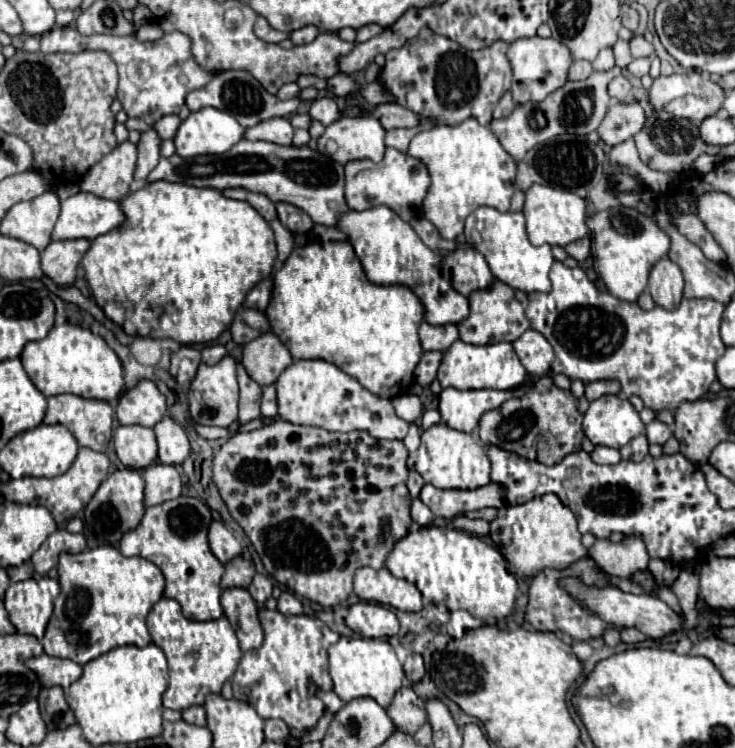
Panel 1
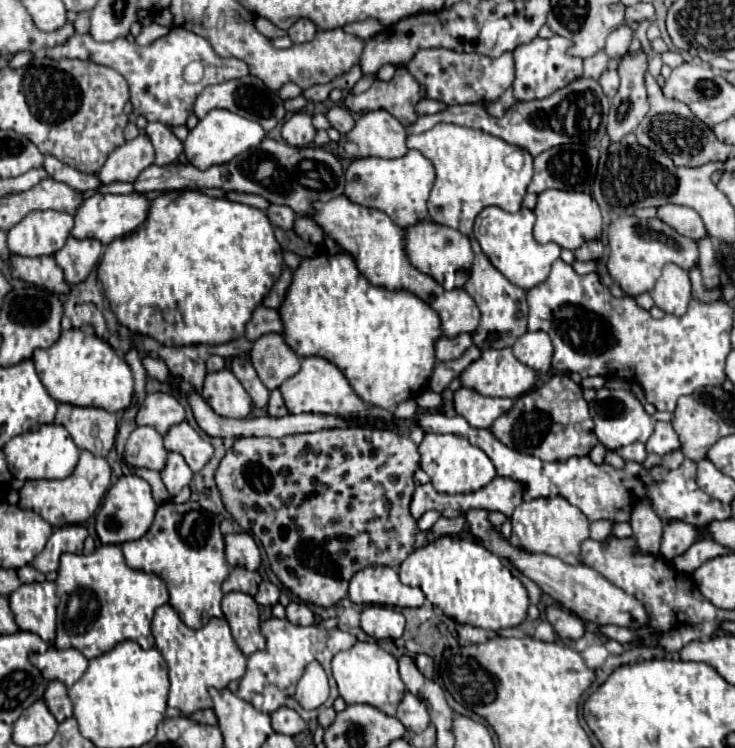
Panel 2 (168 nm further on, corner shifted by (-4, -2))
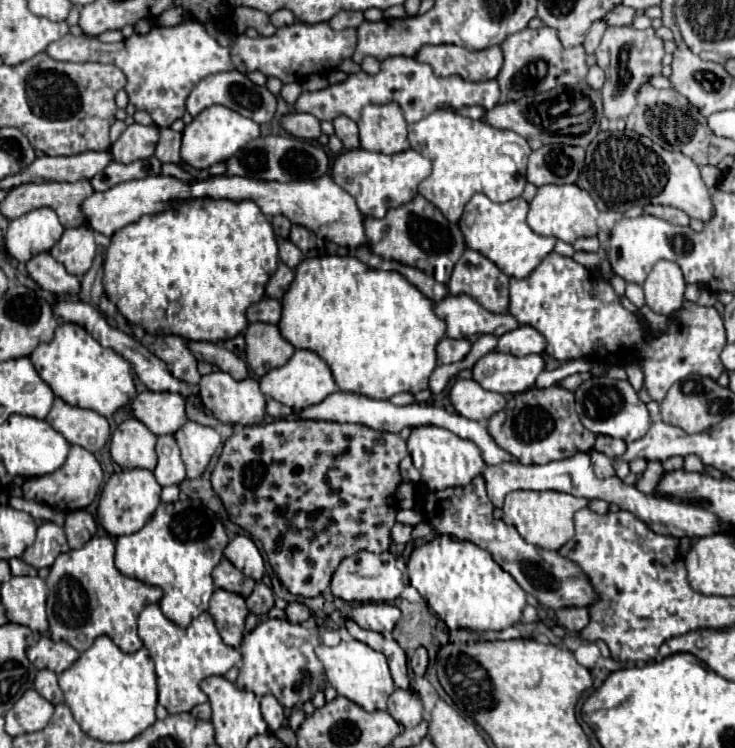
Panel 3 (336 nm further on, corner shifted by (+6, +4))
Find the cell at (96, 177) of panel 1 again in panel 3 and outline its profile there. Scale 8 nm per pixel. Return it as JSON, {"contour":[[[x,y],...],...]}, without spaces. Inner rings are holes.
{"contour":[[[132,124],[126,132],[112,144],[110,154],[120,164],[130,164],[142,158],[150,158],[158,144],[158,128]]]}

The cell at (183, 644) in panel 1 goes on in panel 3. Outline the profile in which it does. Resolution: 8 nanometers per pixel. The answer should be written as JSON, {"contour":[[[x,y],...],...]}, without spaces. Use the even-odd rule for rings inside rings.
{"contour":[[[148,604],[138,618],[138,634],[156,664],[158,702],[168,710],[168,714],[190,712],[196,704],[206,702],[208,696],[198,688],[200,682],[208,676],[226,674],[242,658],[238,650],[222,642],[208,612],[202,612],[198,618],[194,618],[190,626],[180,628],[162,614],[158,604]]]}

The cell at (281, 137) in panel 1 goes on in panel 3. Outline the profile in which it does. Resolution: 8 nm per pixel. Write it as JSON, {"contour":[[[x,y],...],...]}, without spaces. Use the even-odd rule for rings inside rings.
{"contour":[[[288,112],[280,118],[280,126],[296,138],[314,140],[320,136],[320,120],[306,112]]]}

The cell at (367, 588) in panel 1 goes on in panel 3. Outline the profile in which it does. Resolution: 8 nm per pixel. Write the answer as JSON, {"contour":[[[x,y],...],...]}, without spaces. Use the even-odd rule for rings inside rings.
{"contour":[[[358,552],[346,560],[342,560],[342,564],[336,568],[332,582],[330,582],[330,590],[334,596],[342,598],[342,600],[356,600],[356,602],[392,602],[396,600],[402,590],[404,590],[404,582],[402,582],[402,572],[396,566],[396,560],[390,552],[382,552],[382,554],[372,554],[372,552]]]}

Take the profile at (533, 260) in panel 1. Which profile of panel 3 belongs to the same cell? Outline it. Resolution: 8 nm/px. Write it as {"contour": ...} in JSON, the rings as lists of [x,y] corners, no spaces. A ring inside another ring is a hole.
{"contour":[[[474,194],[460,218],[460,228],[464,234],[466,246],[476,252],[482,252],[508,276],[526,278],[542,262],[542,258],[554,250],[554,244],[556,244],[556,238],[534,234],[526,224],[526,214],[528,214],[528,202],[522,198],[496,204],[484,194]]]}

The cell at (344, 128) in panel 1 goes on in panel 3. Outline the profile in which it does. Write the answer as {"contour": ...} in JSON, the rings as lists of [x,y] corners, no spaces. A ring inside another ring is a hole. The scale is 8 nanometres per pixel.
{"contour":[[[368,104],[356,124],[364,150],[398,154],[408,148],[406,122],[398,104]]]}

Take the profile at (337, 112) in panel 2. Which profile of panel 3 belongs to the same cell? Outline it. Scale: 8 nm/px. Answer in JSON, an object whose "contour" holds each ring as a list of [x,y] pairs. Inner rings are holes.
{"contour":[[[336,116],[332,120],[332,124],[334,124],[334,130],[336,130],[336,136],[342,140],[346,150],[358,148],[360,138],[358,138],[358,126],[356,126],[354,120],[350,120],[346,116]]]}

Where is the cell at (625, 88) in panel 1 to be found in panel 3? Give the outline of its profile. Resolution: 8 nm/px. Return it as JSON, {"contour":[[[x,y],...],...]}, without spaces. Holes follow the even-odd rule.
{"contour":[[[592,66],[590,72],[588,72],[588,76],[586,76],[586,82],[588,82],[594,90],[600,90],[602,84],[604,84],[604,72],[602,72],[602,68]]]}

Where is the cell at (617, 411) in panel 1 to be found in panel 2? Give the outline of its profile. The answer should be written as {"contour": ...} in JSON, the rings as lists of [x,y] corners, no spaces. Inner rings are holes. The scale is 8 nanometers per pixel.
{"contour":[[[596,390],[596,398],[590,402],[590,416],[594,420],[594,432],[598,440],[608,448],[616,450],[632,442],[646,442],[654,432],[654,418],[646,414],[640,400],[630,390]]]}

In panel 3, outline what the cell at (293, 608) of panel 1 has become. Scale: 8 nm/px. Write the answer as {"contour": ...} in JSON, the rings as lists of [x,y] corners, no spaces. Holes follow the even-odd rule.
{"contour":[[[300,602],[288,604],[284,612],[286,612],[286,620],[288,622],[296,622],[296,624],[300,624],[300,622],[304,622],[304,620],[310,618],[310,610],[304,604],[300,604]]]}

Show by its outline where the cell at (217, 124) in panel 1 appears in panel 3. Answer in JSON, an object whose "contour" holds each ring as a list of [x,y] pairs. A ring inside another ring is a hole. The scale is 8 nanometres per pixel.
{"contour":[[[210,106],[210,108],[202,110],[184,128],[184,132],[182,132],[182,160],[196,170],[206,170],[212,164],[226,160],[236,150],[240,150],[246,142],[250,142],[258,136],[260,136],[260,126],[254,120],[250,120],[226,106]]]}

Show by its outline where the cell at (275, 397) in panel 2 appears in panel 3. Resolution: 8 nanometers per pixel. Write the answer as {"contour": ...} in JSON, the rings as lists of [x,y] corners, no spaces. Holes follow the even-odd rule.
{"contour":[[[268,400],[266,404],[266,412],[272,416],[272,418],[288,418],[292,414],[292,408],[276,402],[276,400]]]}

